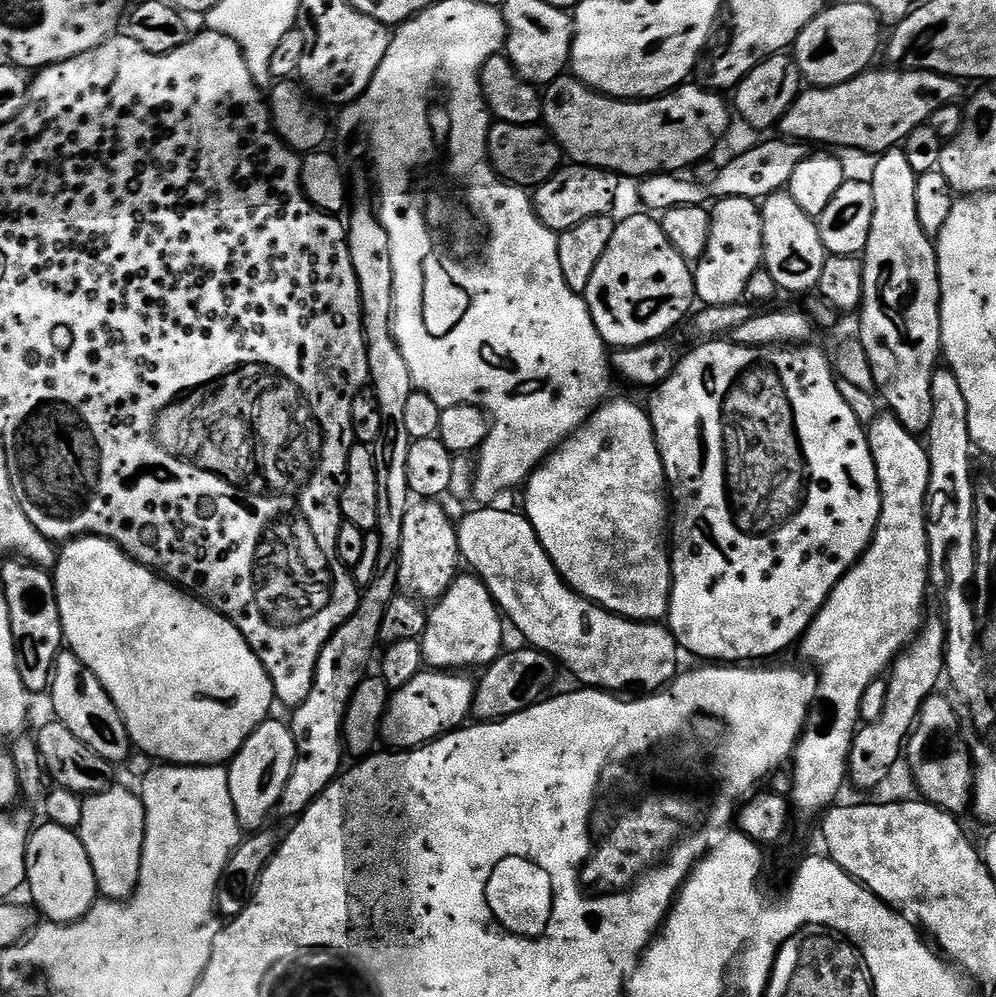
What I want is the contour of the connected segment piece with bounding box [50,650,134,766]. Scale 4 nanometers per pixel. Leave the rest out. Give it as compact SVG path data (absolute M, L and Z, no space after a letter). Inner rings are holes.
M70 650L61 651L56 659L56 665L52 671L52 682L50 685L50 697L52 696L52 708L55 719L74 734L94 754L106 758L114 766L119 765L119 760L127 758L134 752L134 745L130 734L124 725L124 719L120 717L120 712L114 706L114 702L106 694L102 682L90 674L86 667L77 656Z

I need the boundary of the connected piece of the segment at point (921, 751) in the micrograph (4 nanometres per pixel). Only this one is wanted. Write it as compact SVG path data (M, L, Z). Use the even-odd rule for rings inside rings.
M933 694L924 703L906 741L906 764L923 799L942 811L953 814L969 811L974 800L974 752L960 733L960 716L951 699Z

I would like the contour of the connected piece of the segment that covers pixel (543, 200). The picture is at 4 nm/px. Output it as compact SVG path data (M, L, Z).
M569 163L561 166L546 182L542 182L531 193L532 208L538 214L538 218L554 233L562 233L578 226L578 222L586 222L586 218L609 215L616 204L616 195L620 192L621 177L614 172L608 172L605 168L591 168L585 164Z

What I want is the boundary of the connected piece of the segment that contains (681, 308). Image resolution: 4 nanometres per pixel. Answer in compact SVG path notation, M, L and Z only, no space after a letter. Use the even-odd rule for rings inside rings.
M655 215L628 216L617 223L614 238L598 262L583 297L604 343L613 349L637 348L663 340L671 328L693 311L696 281L689 261L666 238L664 225Z

